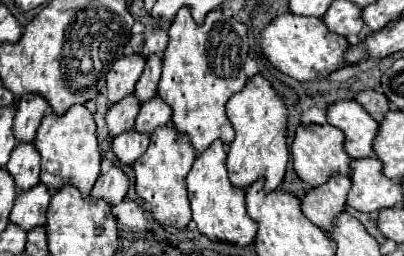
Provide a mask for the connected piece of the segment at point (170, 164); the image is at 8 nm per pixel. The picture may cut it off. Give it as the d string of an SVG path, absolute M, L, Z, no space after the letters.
M165 126L165 130L157 130L151 134L151 142L147 152L135 162L135 192L149 206L151 218L161 224L165 230L183 230L191 222L191 208L187 198L185 178L193 166L197 154L189 150L189 146L181 146L177 142L177 134L173 134L173 126Z

